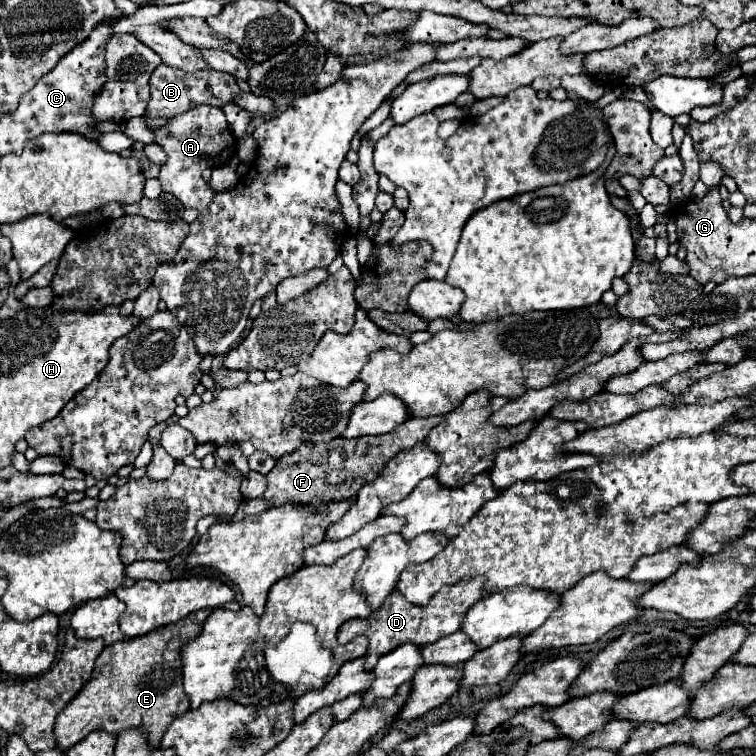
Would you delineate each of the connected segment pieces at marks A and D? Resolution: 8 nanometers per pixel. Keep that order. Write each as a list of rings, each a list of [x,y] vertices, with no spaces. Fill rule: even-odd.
[[[193,107],[185,115],[177,115],[163,127],[151,127],[155,133],[155,143],[163,147],[167,161],[161,165],[159,181],[163,193],[175,195],[187,209],[195,209],[201,215],[209,213],[209,203],[215,191],[203,181],[201,173],[207,167],[217,167],[227,163],[235,153],[236,139],[229,130],[225,114],[218,107]]]
[[[475,577],[475,579],[461,581],[453,587],[443,587],[437,595],[433,595],[433,599],[429,599],[429,603],[425,607],[411,605],[403,599],[403,595],[393,591],[383,605],[377,611],[373,611],[367,619],[345,621],[339,629],[339,633],[337,633],[337,641],[341,645],[347,645],[359,635],[367,637],[369,647],[367,647],[367,653],[365,653],[365,671],[371,671],[377,665],[381,655],[397,649],[403,643],[413,643],[417,647],[423,647],[423,645],[429,645],[429,643],[445,637],[445,635],[451,635],[451,633],[459,631],[461,617],[465,615],[465,611],[473,603],[477,603],[479,599],[485,597],[485,591],[481,589],[481,585],[483,585],[483,579]]]

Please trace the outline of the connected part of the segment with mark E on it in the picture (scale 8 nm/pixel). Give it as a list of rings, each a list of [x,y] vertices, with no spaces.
[[[201,609],[169,627],[151,631],[149,635],[107,645],[95,661],[91,679],[85,681],[81,691],[57,715],[57,749],[67,751],[93,731],[117,735],[125,729],[139,727],[147,731],[149,749],[157,749],[169,723],[189,709],[189,699],[183,693],[179,649],[185,639],[195,639],[201,633],[203,621],[209,617],[209,613],[211,609]]]

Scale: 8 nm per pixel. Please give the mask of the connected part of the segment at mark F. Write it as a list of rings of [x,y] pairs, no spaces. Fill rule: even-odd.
[[[443,417],[429,419],[407,419],[393,431],[385,435],[369,435],[361,439],[331,439],[329,443],[303,443],[297,451],[277,459],[275,467],[267,473],[267,489],[263,493],[263,501],[271,503],[271,507],[281,507],[285,503],[295,505],[317,505],[343,501],[357,495],[357,491],[377,479],[381,475],[387,459],[393,459],[399,451],[407,447],[415,447],[419,441],[427,437],[427,433],[441,423]]]

